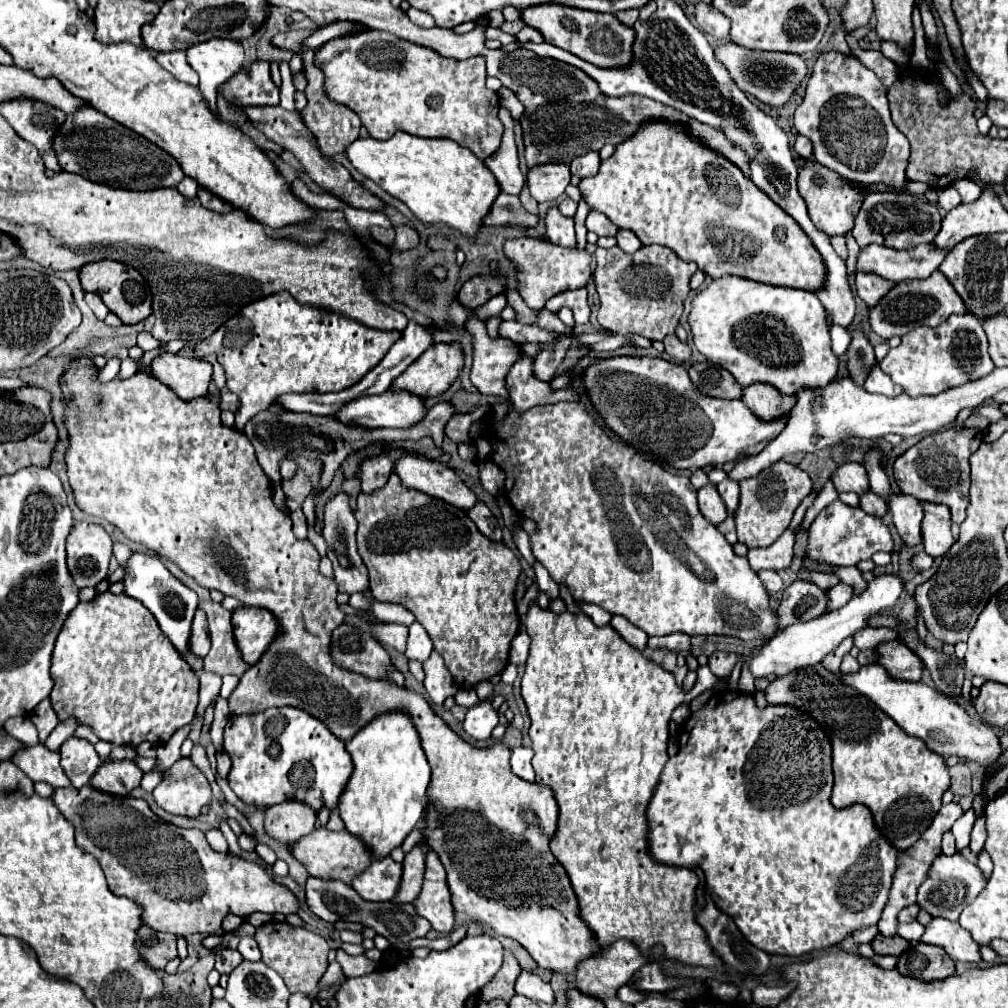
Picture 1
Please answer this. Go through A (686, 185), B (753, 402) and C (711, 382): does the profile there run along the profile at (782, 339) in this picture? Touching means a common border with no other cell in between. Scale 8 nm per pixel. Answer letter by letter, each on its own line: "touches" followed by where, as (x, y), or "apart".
A: touches (764, 282)
B: touches (772, 386)
C: touches (728, 372)

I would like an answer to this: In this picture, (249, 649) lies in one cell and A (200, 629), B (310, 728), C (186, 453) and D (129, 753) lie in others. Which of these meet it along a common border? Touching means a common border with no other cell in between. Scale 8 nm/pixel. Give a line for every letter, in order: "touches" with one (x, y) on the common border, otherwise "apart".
A: apart
B: apart
C: touches (276, 629)
D: apart

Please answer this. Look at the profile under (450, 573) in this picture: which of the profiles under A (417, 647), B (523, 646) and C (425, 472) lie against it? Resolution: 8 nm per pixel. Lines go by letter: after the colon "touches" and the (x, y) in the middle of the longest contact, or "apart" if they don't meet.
A: touches (426, 632)
B: touches (511, 641)
C: touches (428, 494)

